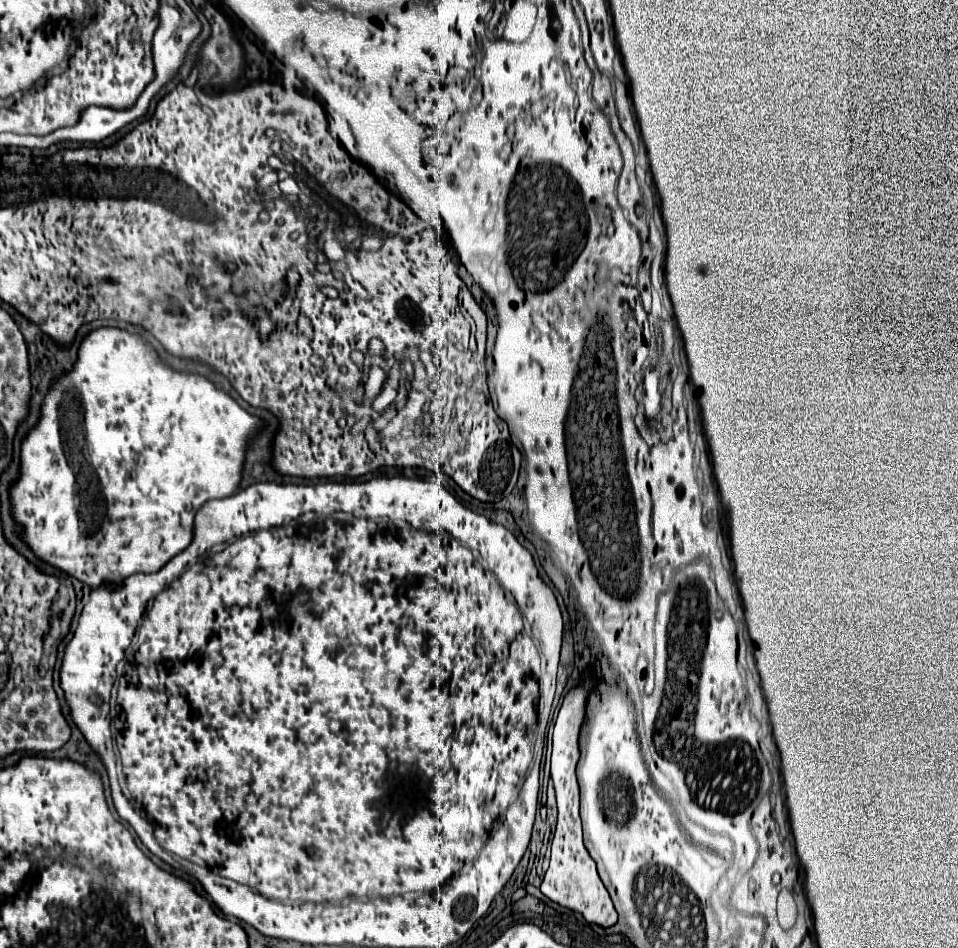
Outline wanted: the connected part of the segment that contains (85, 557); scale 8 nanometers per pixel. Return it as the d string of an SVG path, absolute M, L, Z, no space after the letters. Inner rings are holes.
M118 327L94 329L82 339L74 367L70 371L64 371L62 375L54 375L40 407L40 419L20 443L20 475L8 489L10 515L22 529L20 539L52 567L86 583L92 589L98 589L100 585L122 585L124 579L134 573L154 573L162 569L164 563L168 563L174 555L178 555L192 543L194 515L206 501L224 499L238 491L250 439L258 435L264 425L266 423L260 417L242 409L224 389L218 389L208 377L172 369L164 359L160 359L156 349L142 335L134 335Z

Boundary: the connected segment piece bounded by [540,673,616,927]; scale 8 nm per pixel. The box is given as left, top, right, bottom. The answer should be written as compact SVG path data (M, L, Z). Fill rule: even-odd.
M590 673L584 675L584 681L580 687L572 689L560 707L556 725L554 725L554 749L552 749L552 769L550 777L554 783L556 791L556 801L558 801L558 825L556 833L552 839L552 857L550 857L550 867L542 879L540 891L556 901L562 907L580 911L588 923L598 923L602 927L610 927L616 923L616 909L610 901L610 895L606 887L602 885L596 863L588 855L584 843L582 843L582 825L580 825L580 815L578 815L578 783L576 783L576 763L580 757L578 749L578 735L580 727L584 721L584 709L586 709L586 697L594 687L594 679Z

